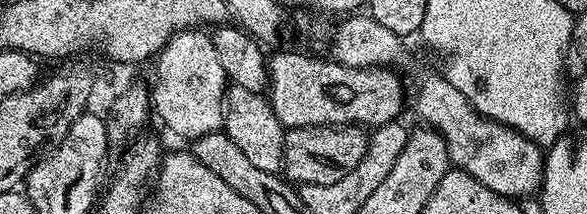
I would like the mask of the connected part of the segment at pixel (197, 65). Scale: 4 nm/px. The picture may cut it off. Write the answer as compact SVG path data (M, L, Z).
M196 27L193 29L182 29L179 33L174 33L169 38L166 45L159 50L157 56L154 58L153 64L155 64L155 74L151 77L151 85L149 84L149 92L151 95L151 104L153 106L154 116L160 117L163 120L163 125L171 133L176 133L179 137L188 137L188 139L194 139L205 135L206 133L217 133L222 130L223 127L223 106L225 104L225 98L229 88L229 82L227 80L227 72L225 67L221 67L221 59L217 56L217 49L213 47L213 39L211 33L204 31L202 28Z

